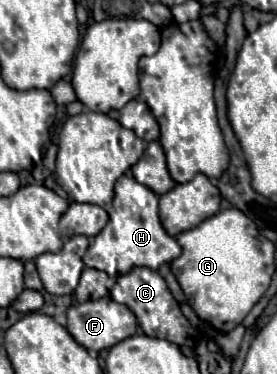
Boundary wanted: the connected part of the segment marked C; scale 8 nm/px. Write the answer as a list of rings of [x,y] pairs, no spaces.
[[[132,268],[128,274],[120,274],[114,288],[110,290],[110,296],[112,296],[112,300],[128,306],[134,312],[134,316],[146,336],[164,338],[178,346],[188,346],[188,348],[196,346],[198,332],[192,328],[192,324],[182,314],[178,302],[174,300],[174,296],[168,290],[164,278],[158,276],[156,272],[152,272],[150,268]]]

